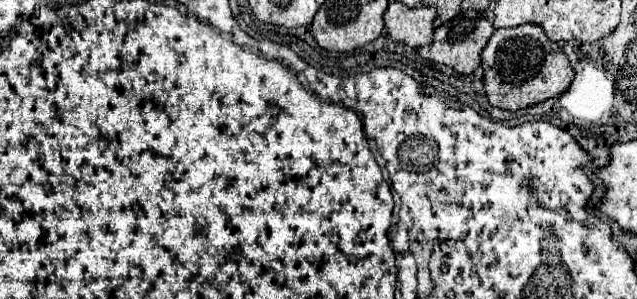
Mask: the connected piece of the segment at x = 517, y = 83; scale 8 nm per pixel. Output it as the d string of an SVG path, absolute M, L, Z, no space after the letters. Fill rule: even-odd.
M536 24L498 28L482 50L482 68L488 102L510 112L560 96L574 80L574 70L564 52Z

